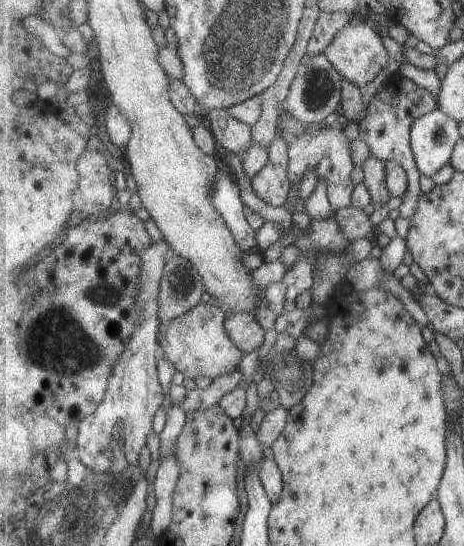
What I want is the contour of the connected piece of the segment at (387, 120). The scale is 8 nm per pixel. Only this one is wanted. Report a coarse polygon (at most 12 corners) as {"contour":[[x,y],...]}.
{"contour":[[394,73],[369,102],[361,136],[410,184],[402,218],[416,216],[422,172],[412,126],[439,109],[420,80]]}

